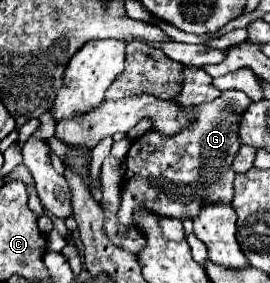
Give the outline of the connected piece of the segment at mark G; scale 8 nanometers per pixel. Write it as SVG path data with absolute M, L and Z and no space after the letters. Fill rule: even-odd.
M224 91L222 97L206 105L194 105L186 113L194 113L194 125L174 133L174 137L162 137L154 129L132 141L126 155L126 173L120 189L120 209L116 213L118 223L136 229L136 209L146 209L158 217L194 219L198 213L218 201L232 203L234 199L234 169L232 161L240 149L238 125L242 113L254 101L242 91Z

